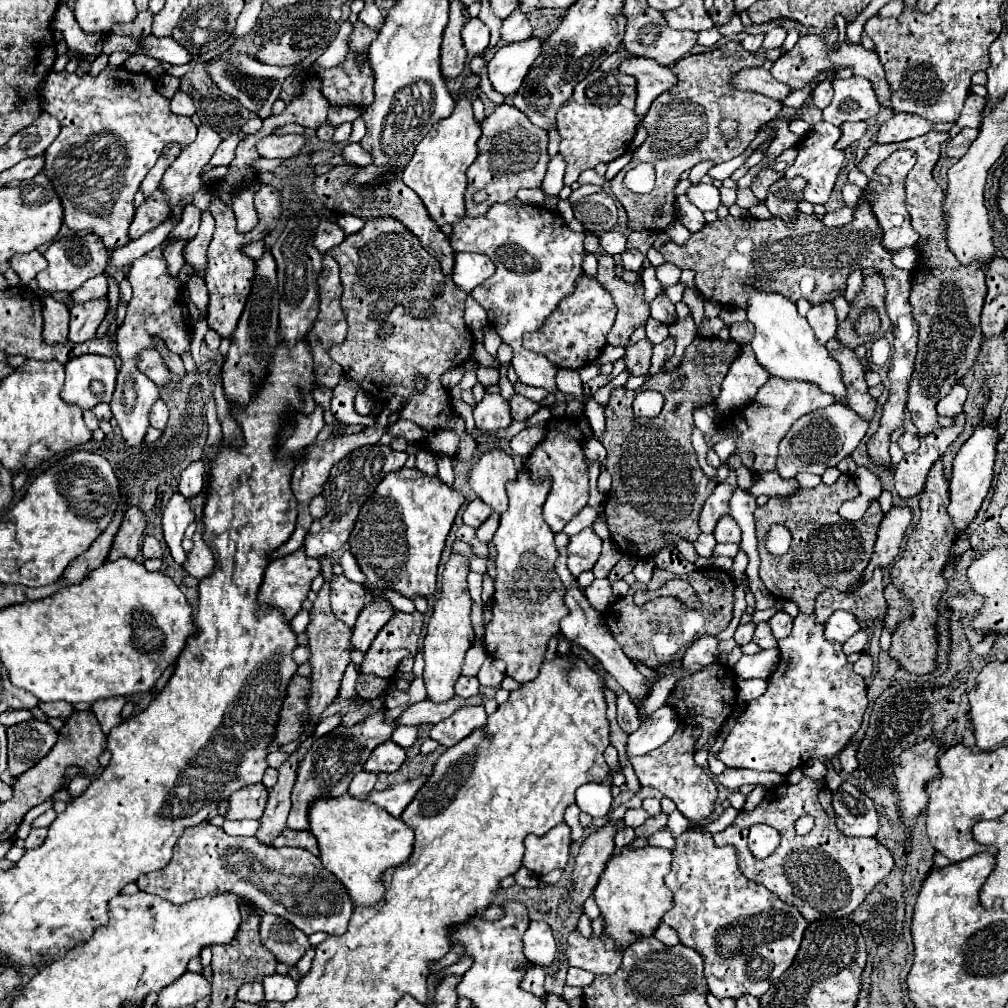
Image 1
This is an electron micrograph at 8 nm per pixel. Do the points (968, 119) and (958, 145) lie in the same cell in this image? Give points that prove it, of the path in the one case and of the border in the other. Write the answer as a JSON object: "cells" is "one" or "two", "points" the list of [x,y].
{"cells":"two","points":[[949,139],[952,139],[954,138],[954,136],[957,136],[964,128],[979,129]]}

